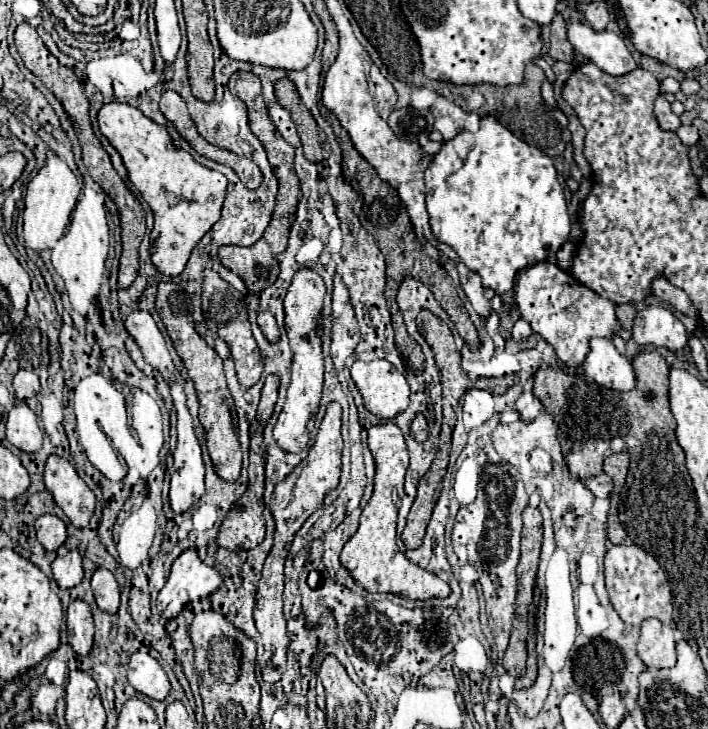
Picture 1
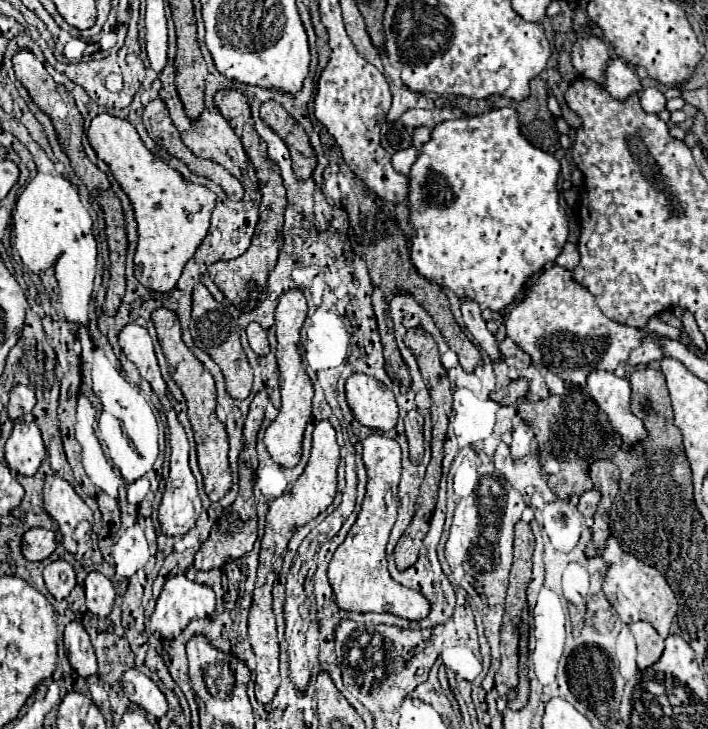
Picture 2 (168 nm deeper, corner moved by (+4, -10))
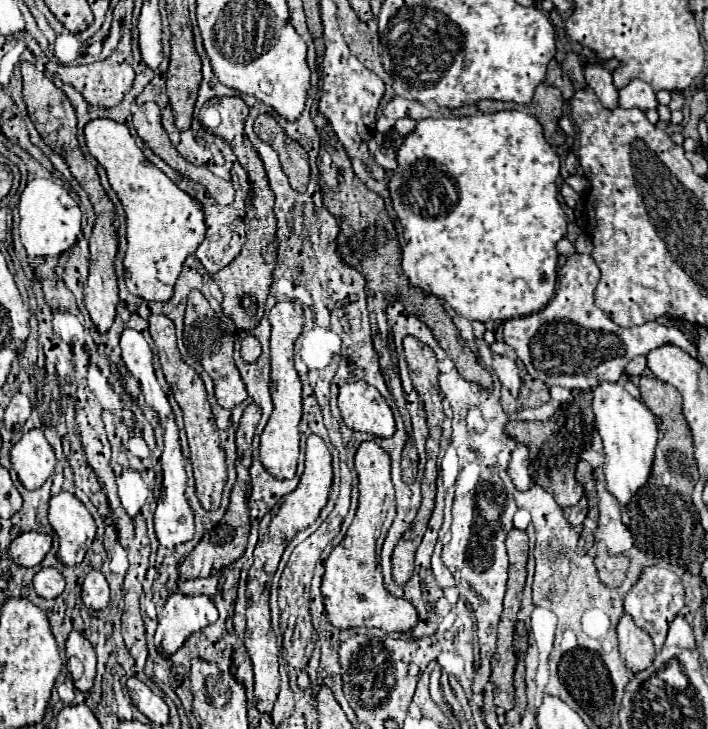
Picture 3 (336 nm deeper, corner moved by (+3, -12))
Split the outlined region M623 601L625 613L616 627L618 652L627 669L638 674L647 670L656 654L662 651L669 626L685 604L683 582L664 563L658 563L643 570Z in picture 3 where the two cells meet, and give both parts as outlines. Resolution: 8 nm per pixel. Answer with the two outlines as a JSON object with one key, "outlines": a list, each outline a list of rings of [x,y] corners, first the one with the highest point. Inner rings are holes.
{"outlines":[[[[664,563],[645,568],[623,601],[624,612],[632,616],[636,626],[650,634],[655,652],[662,651],[669,626],[685,604],[685,591],[681,578],[669,570]]],[[[624,613],[620,617],[616,637],[620,658],[629,671],[638,674],[652,665],[657,652],[651,636],[636,626],[630,614]]]]}

